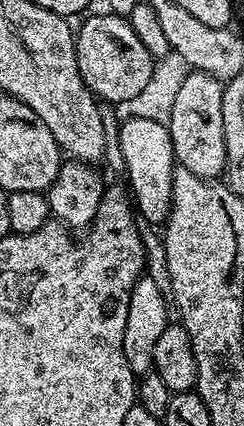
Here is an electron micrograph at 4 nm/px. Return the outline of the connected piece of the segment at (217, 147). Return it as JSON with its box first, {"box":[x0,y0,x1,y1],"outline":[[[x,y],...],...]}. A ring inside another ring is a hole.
{"box":[167,72,227,178],"outline":[[[188,72],[187,78],[178,88],[172,119],[167,125],[167,130],[171,132],[176,162],[198,177],[222,178],[227,167],[225,127],[221,119],[223,87],[224,82],[211,74]]]}

